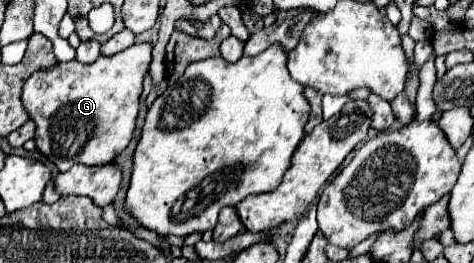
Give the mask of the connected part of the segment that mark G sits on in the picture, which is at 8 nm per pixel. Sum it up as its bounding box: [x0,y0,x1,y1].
[21,42,153,172]

